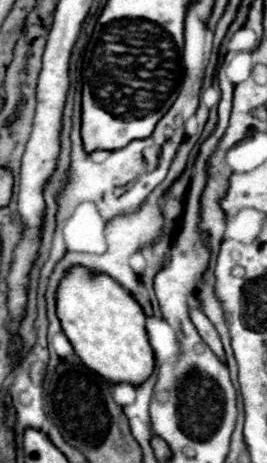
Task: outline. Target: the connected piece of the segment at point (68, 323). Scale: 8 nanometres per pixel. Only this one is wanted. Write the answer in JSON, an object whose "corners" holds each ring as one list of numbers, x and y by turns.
{"corners":[[82,265,70,267,56,289,56,315,82,363,104,379,140,385,150,377,154,353,146,335,146,315,136,299,110,275]]}

